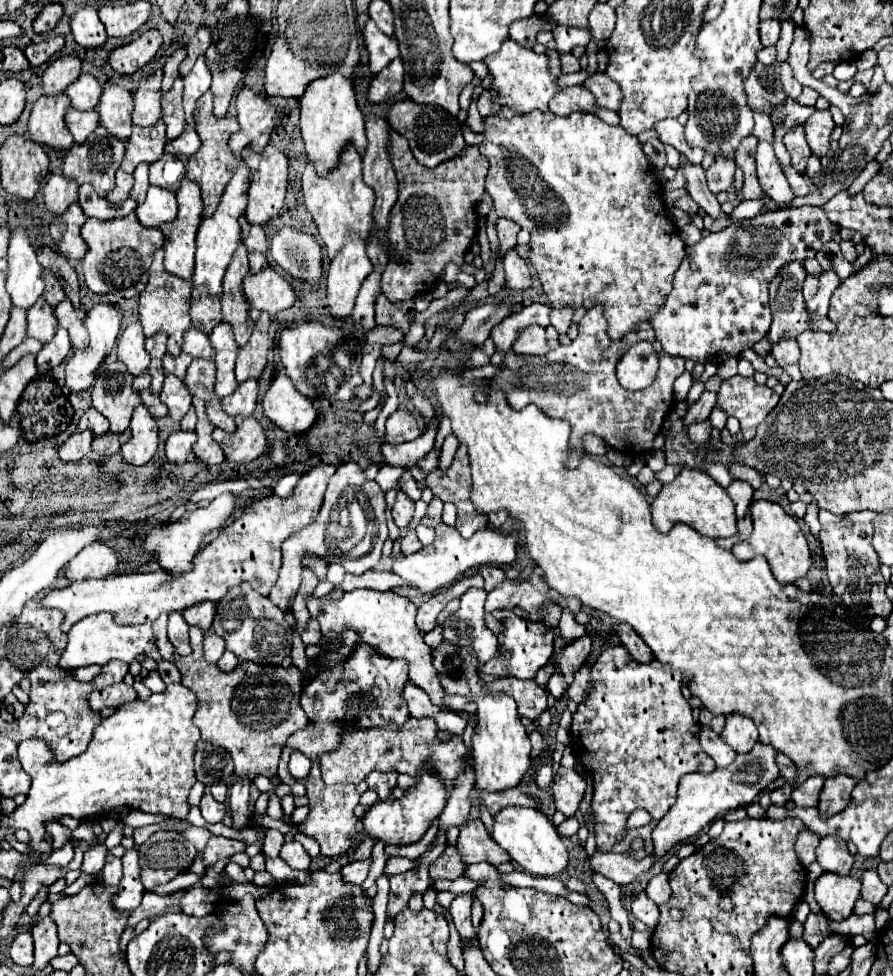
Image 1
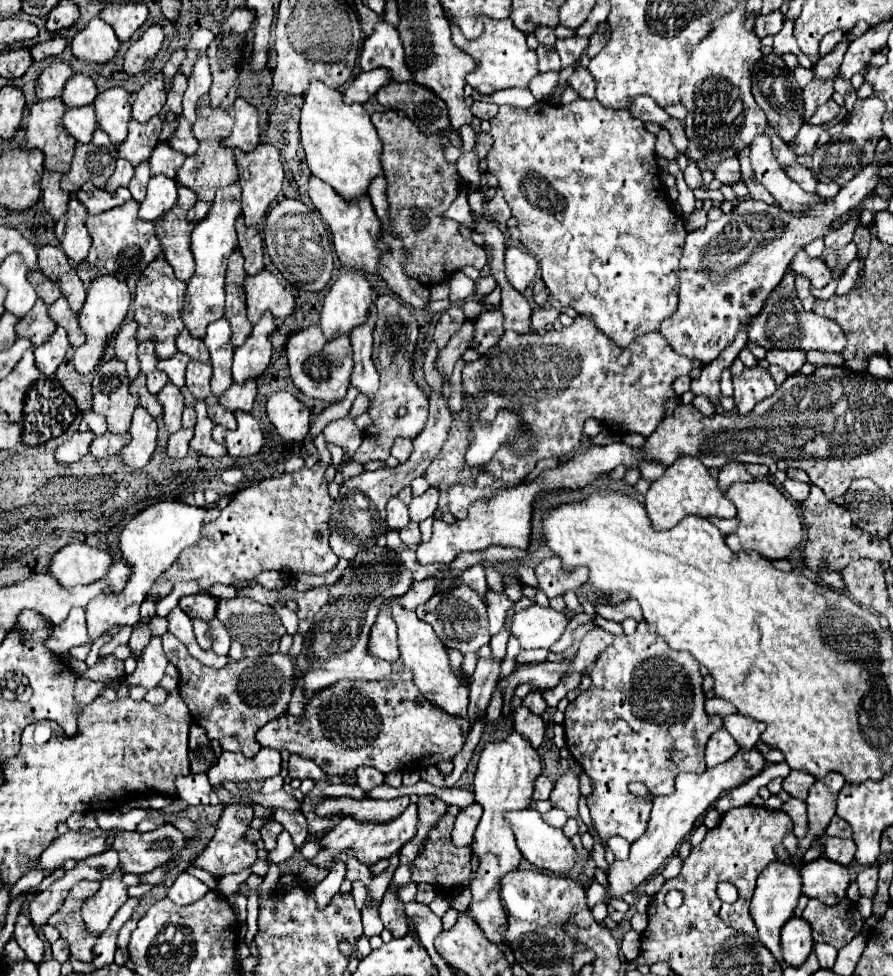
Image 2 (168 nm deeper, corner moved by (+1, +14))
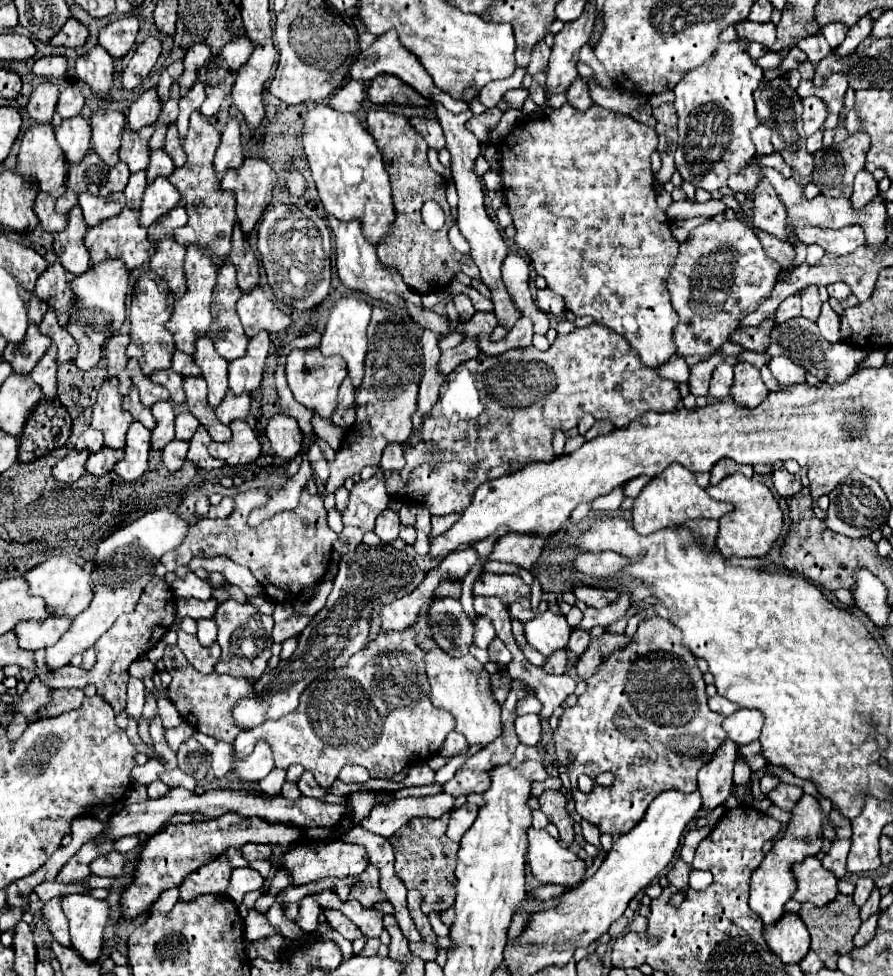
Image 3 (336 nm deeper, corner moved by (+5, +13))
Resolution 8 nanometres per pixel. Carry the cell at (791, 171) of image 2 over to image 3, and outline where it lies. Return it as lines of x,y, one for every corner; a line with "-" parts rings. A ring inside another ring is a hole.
772,153
772,155
756,155
760,157
760,165
764,167
772,167
778,173
782,173
784,177
794,177
794,171
790,165
786,165
786,161
780,157
780,153

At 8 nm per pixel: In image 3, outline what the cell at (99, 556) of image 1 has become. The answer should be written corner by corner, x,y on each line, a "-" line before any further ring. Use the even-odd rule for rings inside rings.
66,555
50,557
44,563
36,565
26,573
26,581
30,583
30,593
38,595
46,601
48,609
54,609
54,615
70,615
76,617
80,611
84,611
92,601
92,565
80,567

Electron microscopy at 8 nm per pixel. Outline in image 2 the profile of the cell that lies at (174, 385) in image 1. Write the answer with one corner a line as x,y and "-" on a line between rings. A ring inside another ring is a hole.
168,382
164,386
164,390
160,392
160,396
156,396
158,402
164,406
164,426
170,434
178,432
180,426
180,416
182,416
182,408
184,408
184,398
180,394
180,388
172,386
172,382

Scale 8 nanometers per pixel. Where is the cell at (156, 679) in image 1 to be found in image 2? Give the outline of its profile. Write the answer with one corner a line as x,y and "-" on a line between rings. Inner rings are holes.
156,686
156,688
152,688
152,690
146,692
144,700
146,700
146,702
152,702
154,706
160,706
160,704
166,700
166,690
160,688
160,686

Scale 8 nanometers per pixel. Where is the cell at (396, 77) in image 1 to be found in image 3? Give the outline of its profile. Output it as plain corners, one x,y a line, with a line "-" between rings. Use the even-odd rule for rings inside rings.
348,81
344,87
340,87
330,99
328,99
328,105
336,111
348,111
348,113
356,113
362,105
362,99
364,99
364,91
366,91
366,85
364,81

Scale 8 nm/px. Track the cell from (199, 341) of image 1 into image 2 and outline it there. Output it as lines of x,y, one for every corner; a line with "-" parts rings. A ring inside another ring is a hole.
184,330
180,336
178,336
178,352
186,354
190,360
200,360
200,362
208,362
210,360
210,354
208,354
208,348
204,346
204,342
200,338
192,338
188,334
188,330

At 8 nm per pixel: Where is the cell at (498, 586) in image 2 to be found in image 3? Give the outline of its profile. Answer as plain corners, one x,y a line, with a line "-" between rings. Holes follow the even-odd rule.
482,573
474,583
474,595
494,595
510,605
518,597
528,597
530,587
520,579
520,575

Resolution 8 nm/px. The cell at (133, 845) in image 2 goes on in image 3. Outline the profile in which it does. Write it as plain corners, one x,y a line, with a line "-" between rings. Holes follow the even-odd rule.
110,851
92,861
92,873
102,877
118,877
124,873
124,867
126,867
126,853
120,851

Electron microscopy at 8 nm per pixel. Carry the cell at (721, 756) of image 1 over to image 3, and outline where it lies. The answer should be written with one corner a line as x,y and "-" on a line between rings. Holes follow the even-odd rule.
726,739
716,755
698,771
698,789
704,797
704,809
714,809
728,799
732,793
732,767
738,757
738,747
734,741

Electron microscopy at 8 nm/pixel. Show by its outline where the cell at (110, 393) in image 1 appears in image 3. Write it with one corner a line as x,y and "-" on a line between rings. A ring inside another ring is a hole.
110,377
102,383
92,411
92,427
104,433
104,445
112,449
124,447
126,431
134,421
132,415
122,409
120,399
122,397
118,393
118,381
116,377

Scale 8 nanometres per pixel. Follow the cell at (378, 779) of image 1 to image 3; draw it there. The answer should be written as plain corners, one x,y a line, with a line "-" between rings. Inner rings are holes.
344,767
340,771
338,779
344,781
344,783
358,783
358,785
362,785
362,783
366,783
370,779
370,775
368,775
368,771
364,771
364,767

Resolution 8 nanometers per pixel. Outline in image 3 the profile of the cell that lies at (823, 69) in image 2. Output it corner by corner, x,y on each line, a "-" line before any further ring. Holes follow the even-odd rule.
864,15
862,21
848,31
844,43
834,49
834,55
836,55
836,57
846,57
846,55
854,53
856,47
870,35
870,29
872,29
872,19
870,19
870,15

